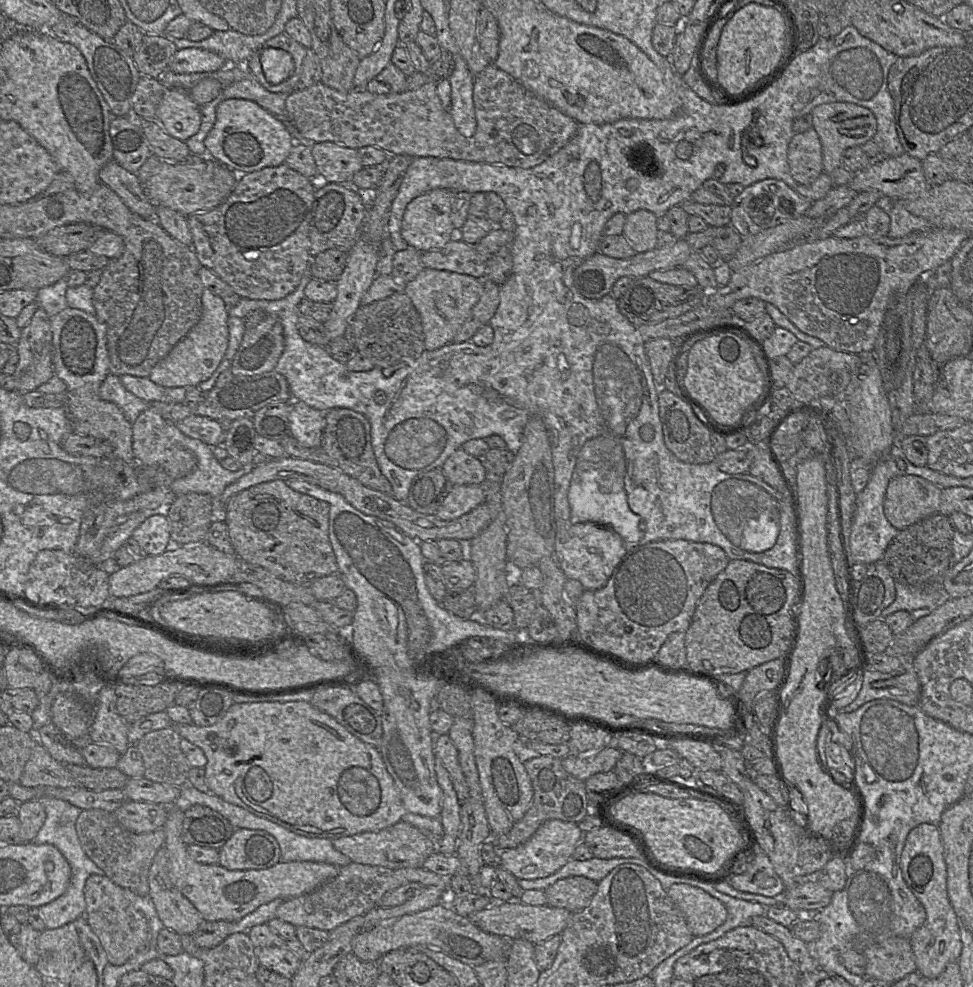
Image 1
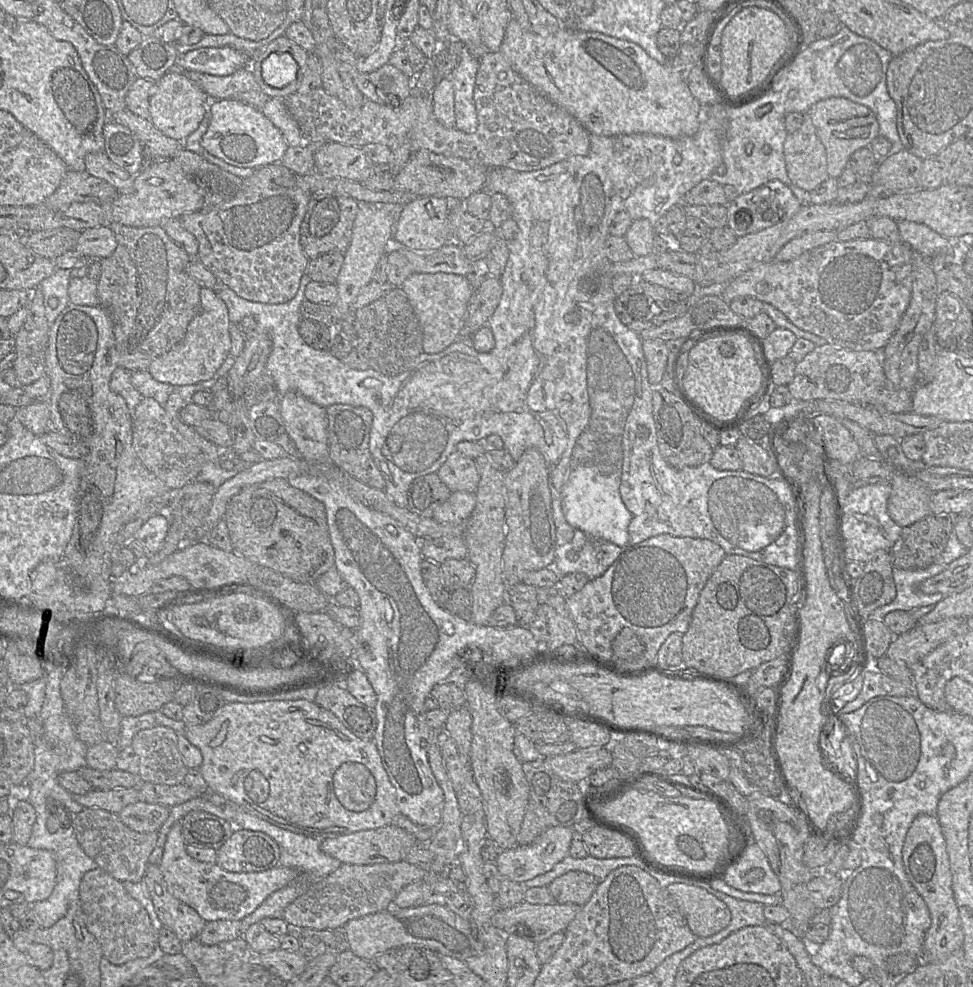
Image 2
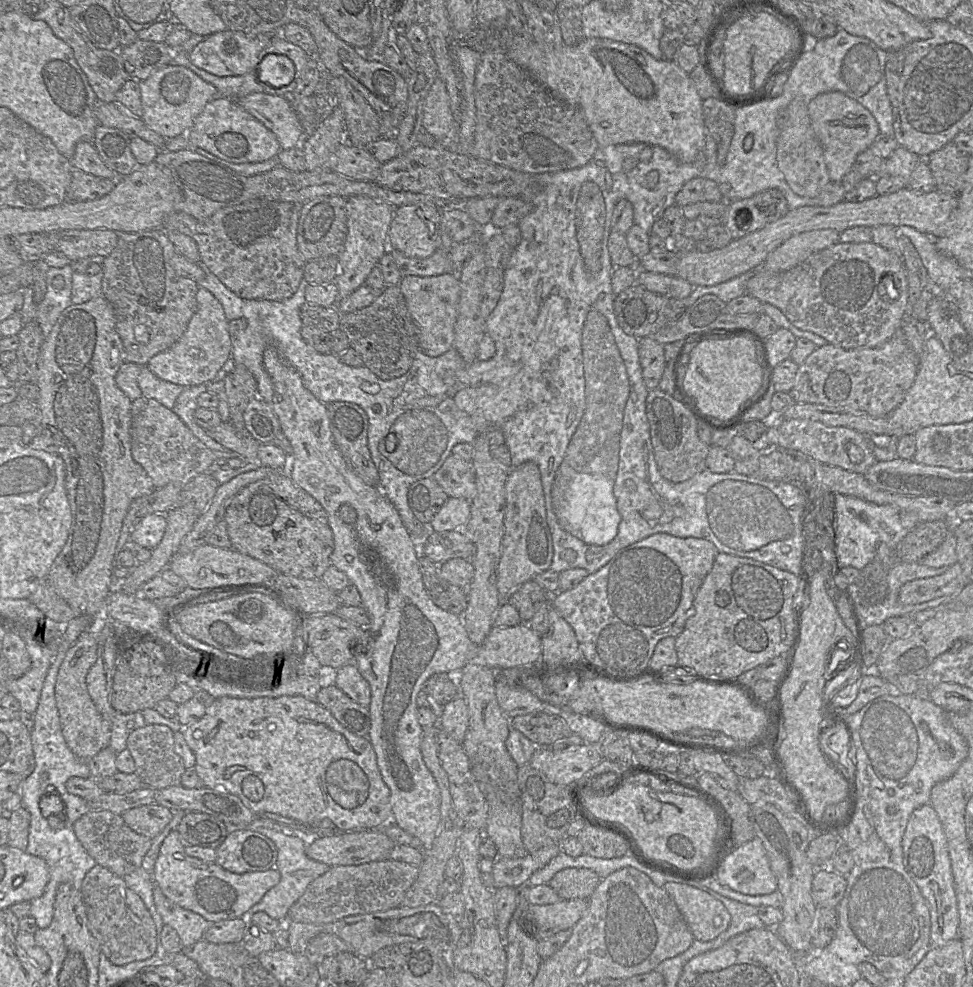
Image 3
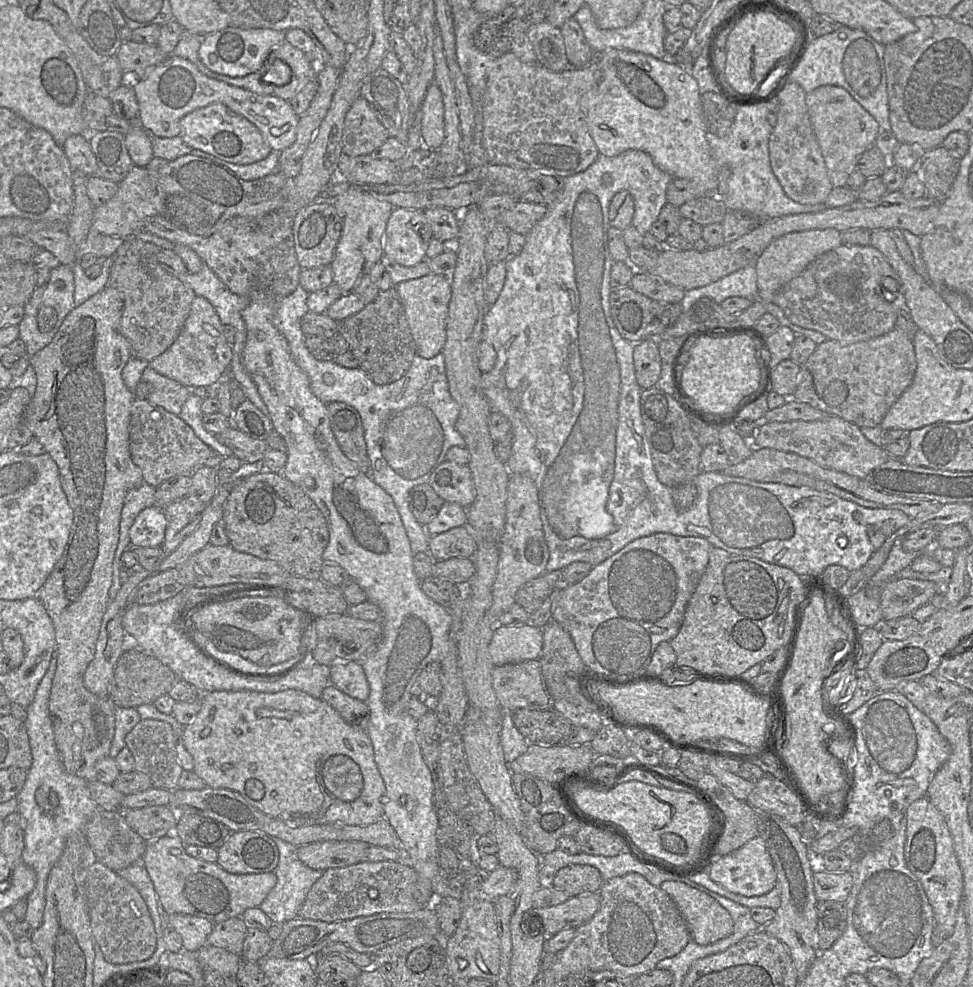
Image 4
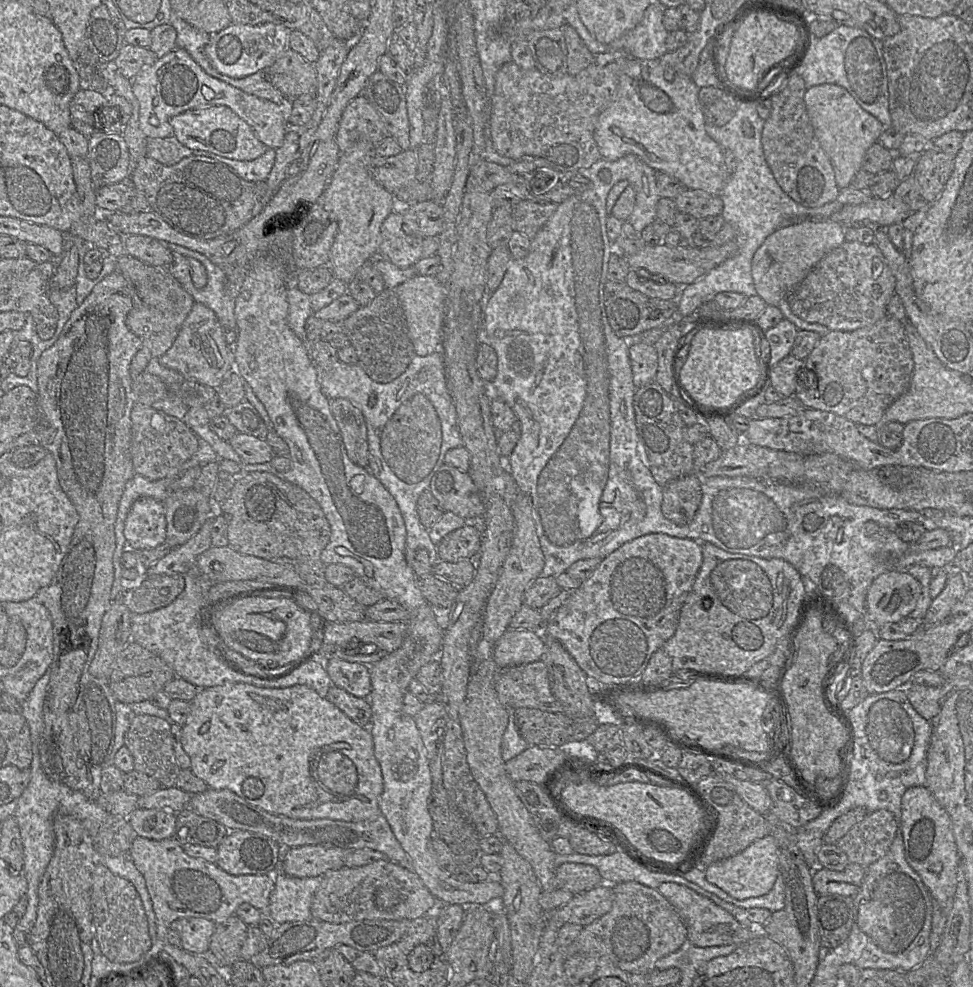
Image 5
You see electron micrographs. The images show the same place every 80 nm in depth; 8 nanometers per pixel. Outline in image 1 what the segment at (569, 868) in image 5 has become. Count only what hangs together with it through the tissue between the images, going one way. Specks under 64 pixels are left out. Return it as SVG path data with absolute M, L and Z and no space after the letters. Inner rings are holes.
M584 876L559 879L545 890L547 904L578 912L591 903L597 887L598 883Z

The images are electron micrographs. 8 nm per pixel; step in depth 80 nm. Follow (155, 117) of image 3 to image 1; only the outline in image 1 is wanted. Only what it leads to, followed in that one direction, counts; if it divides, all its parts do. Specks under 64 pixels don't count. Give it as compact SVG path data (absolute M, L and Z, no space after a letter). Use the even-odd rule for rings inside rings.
M168 88L156 109L156 121L170 136L186 141L195 135L201 125L200 106L189 95L189 91Z

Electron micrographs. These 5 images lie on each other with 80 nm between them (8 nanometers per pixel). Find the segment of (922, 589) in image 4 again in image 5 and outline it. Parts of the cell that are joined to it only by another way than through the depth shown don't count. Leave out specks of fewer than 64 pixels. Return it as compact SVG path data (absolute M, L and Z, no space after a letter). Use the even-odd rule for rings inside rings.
M888 570L870 585L866 614L875 629L909 616L921 594L921 584L907 571Z

